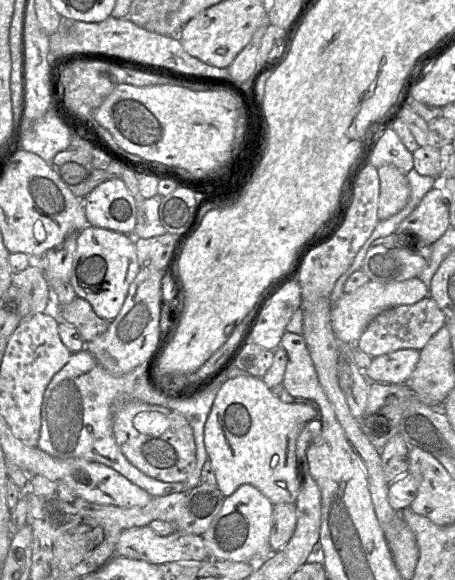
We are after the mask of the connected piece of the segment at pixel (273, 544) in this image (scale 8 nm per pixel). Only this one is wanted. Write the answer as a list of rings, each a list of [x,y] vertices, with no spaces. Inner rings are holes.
[[[294,503],[274,505],[272,529],[269,538],[270,554],[282,549],[292,538],[298,520],[298,511]]]

